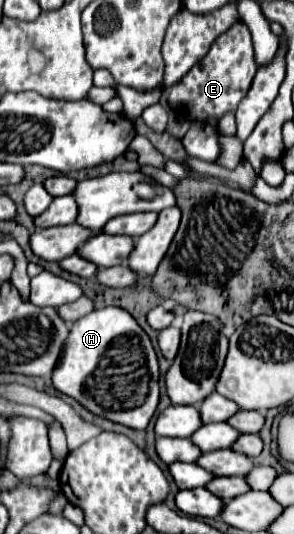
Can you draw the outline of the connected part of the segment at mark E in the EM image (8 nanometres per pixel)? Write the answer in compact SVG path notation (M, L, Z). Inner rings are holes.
M236 21L228 31L216 37L208 53L176 85L162 91L160 105L168 111L170 117L166 133L174 139L182 139L190 129L192 119L202 123L210 119L220 121L226 113L236 113L238 103L248 93L254 75L256 75L256 63L254 63L250 29L242 21ZM176 107L182 109L184 113L176 115Z

